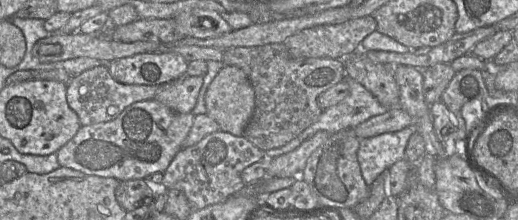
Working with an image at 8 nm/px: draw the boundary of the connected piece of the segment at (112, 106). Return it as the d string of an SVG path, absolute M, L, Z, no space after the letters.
M100 65L75 76L67 84L67 102L78 115L82 126L104 123L115 119L129 105L153 100L158 92L157 85L123 84L110 74L107 65Z

